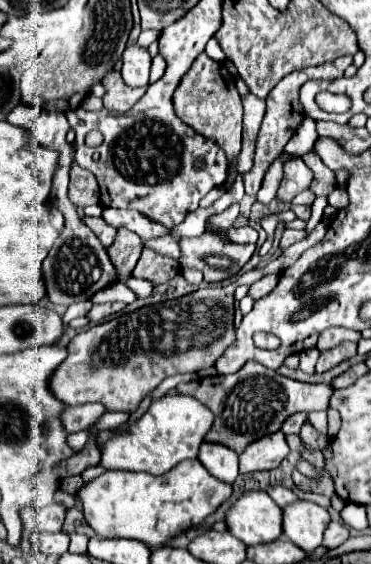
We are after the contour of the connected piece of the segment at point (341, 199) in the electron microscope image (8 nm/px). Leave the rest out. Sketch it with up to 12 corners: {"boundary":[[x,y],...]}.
{"boundary":[[343,186],[329,194],[329,204],[337,210],[347,206],[347,194]]}

